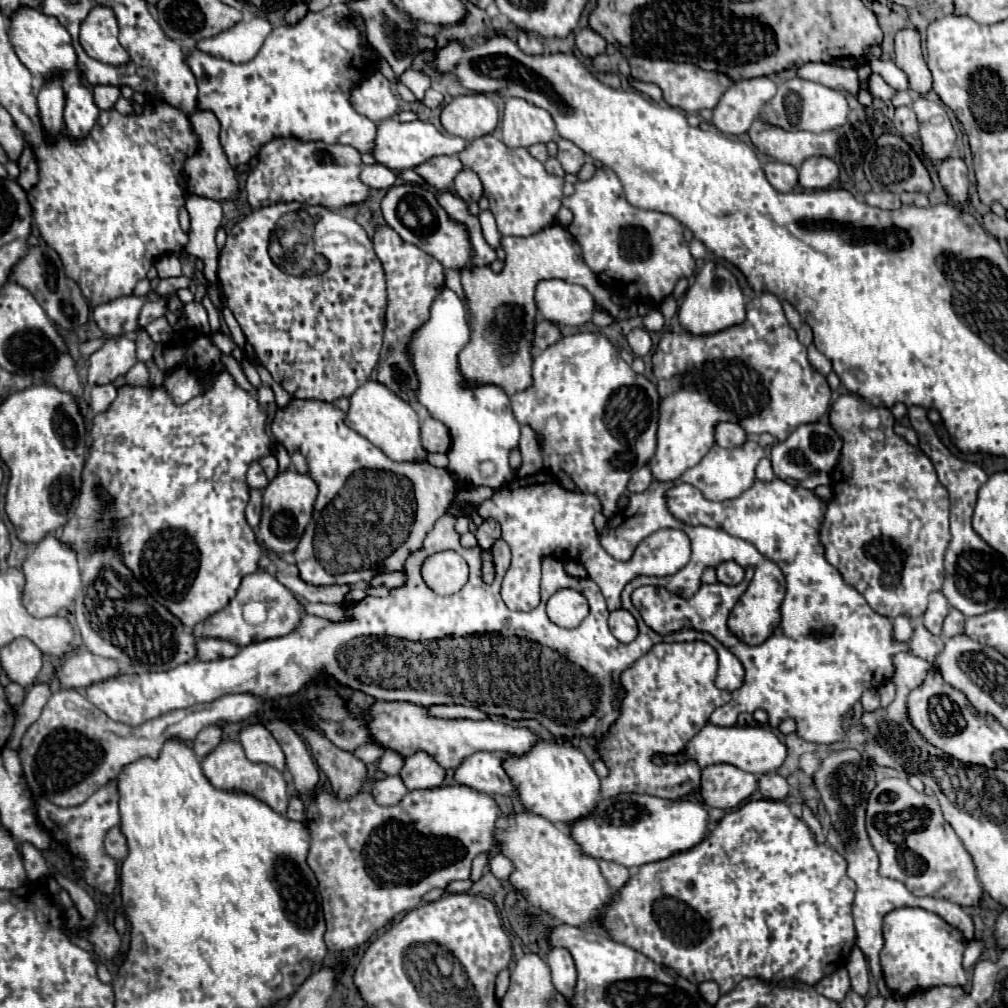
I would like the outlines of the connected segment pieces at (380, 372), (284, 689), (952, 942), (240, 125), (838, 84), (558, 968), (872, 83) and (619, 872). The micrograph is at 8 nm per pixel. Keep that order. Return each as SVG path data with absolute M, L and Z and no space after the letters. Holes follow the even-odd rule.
M387 224L379 226L375 230L373 248L385 270L387 310L385 310L385 318L383 318L385 320L385 342L383 342L383 350L381 350L379 362L377 362L371 378L385 384L387 388L391 388L391 392L395 392L399 398L403 398L407 402L415 402L417 400L417 396L415 396L417 376L415 376L415 370L411 368L411 360L405 354L405 350L411 340L413 330L419 328L419 324L423 324L423 320L427 320L431 300L435 300L435 296L443 288L443 266L433 256L423 252L421 248L415 248L413 244L399 240L399 234L395 230L391 230Z
M445 514L437 520L433 530L427 534L423 548L411 554L411 558L405 562L407 568L407 584L401 588L391 590L387 598L371 598L367 596L361 602L351 604L351 616L353 620L343 622L343 624L333 624L329 620L309 616L305 614L301 620L301 626L281 638L275 640L263 640L255 642L249 646L243 646L237 656L233 658L223 658L223 660L213 660L213 662L201 662L193 660L187 664L181 664L169 672L145 672L145 674L119 674L115 678L95 682L87 688L85 698L101 708L107 716L113 720L125 722L125 724L143 724L151 718L157 718L169 710L177 708L189 708L193 704L201 702L213 702L225 694L231 692L255 692L259 696L267 698L277 698L277 696L293 696L299 692L299 688L307 682L311 682L319 674L333 676L337 682L351 686L355 690L363 690L365 694L383 700L383 702L395 702L395 700L405 700L413 702L419 706L431 706L431 704L465 704L465 706L475 706L483 710L489 716L503 716L507 720L537 720L543 730L547 730L551 736L561 736L561 738L599 738L603 736L619 718L621 708L615 706L621 700L621 690L619 690L619 676L635 664L643 654L649 652L649 648L657 642L691 642L691 640L703 640L711 644L719 656L719 670L717 670L717 688L727 688L733 692L743 684L743 666L739 660L715 638L709 640L707 634L695 632L695 630L681 630L673 636L659 636L655 630L645 626L645 622L639 622L639 636L631 644L621 644L619 640L613 638L609 626L607 626L607 608L605 608L605 598L595 582L589 578L573 578L565 572L563 562L555 558L543 560L543 578L541 578L541 602L539 608L533 608L529 612L513 612L507 610L505 602L501 600L499 588L503 574L509 568L511 562L511 550L505 540L499 540L495 544L495 584L483 584L479 576L479 548L463 548L459 544L459 534L455 532L455 518ZM443 550L455 550L459 552L465 562L469 564L469 580L467 584L455 592L453 596L441 596L435 594L421 578L421 564L437 552ZM557 588L575 588L579 590L591 606L591 614L581 622L581 626L573 630L559 628L557 624L551 624L547 614L545 614L545 602L549 596L555 594ZM415 642L423 644L423 654L415 654L417 646ZM591 684L597 684L599 688L599 700L595 704L595 710L591 716L585 716L589 706L591 706Z
M895 908L883 918L883 938L885 946L881 950L881 968L885 984L893 996L903 998L915 990L927 990L939 984L967 984L965 970L961 968L967 940L941 916L923 908Z
M339 2L335 6L327 6L321 12L307 12L307 16L297 26L283 24L279 28L273 28L273 32L267 36L257 56L247 64L235 66L229 60L215 58L201 50L193 50L193 54L187 56L187 62L199 86L199 108L211 110L219 118L221 122L219 140L231 166L237 168L241 164L247 164L251 158L259 154L261 146L273 138L295 138L303 142L319 140L325 144L351 144L361 154L373 152L377 124L367 120L365 116L359 116L351 108L349 92L367 76L367 72L375 68L377 56L373 48L361 38L361 32L357 28L341 24L341 18L345 16L349 16L349 10L345 8L343 2ZM353 62L359 62L361 68L353 68L351 66Z
M807 62L799 66L797 76L803 80L813 80L829 88L839 88L851 94L859 92L859 78L853 68L843 68L835 64L825 64L825 62Z
M553 948L549 952L547 964L551 968L553 974L553 984L559 992L563 992L563 996L571 996L573 988L575 988L575 980L577 980L577 972L575 972L575 964L571 954L565 948Z
M873 74L869 78L869 91L873 97L879 97L884 101L891 100L896 94L896 91L879 74Z
M599 860L599 868L601 868L601 874L605 876L607 884L615 890L619 890L627 880L629 880L629 870L615 864L615 862L607 862L607 860Z

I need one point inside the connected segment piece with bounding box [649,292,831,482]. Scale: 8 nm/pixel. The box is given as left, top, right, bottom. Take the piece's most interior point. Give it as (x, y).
(757, 375)

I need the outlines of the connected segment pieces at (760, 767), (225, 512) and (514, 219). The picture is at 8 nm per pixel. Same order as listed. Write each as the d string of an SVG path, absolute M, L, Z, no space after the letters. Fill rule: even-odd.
M707 724L695 738L691 738L679 754L657 754L653 758L655 764L683 764L693 760L699 768L707 768L711 764L733 764L749 774L767 774L775 772L787 756L785 744L767 728L767 726L731 726L719 728L715 724Z
M226 370L216 374L212 383L213 386L207 388L203 394L195 396L193 400L189 400L187 404L181 404L181 406L173 404L167 390L161 388L161 386L157 386L157 388L153 388L153 386L147 386L147 388L123 386L123 388L119 388L117 400L111 404L111 408L93 418L93 426L91 426L93 444L91 444L89 458L87 458L85 468L83 468L81 496L77 500L77 506L75 506L73 514L71 514L71 520L67 522L67 526L63 528L63 534L61 534L61 540L65 544L71 544L75 550L91 550L95 544L107 544L107 540L109 540L111 546L117 544L117 548L123 554L125 564L133 570L135 578L143 582L143 586L155 596L155 600L159 600L165 608L169 608L175 616L179 616L179 620L187 628L193 628L201 620L209 618L211 614L215 614L223 606L227 606L227 602L235 596L235 590L239 588L241 578L247 576L247 574L257 572L257 562L261 558L261 548L255 540L253 528L245 520L245 506L247 506L247 500L249 500L249 486L245 482L245 472L247 472L251 462L255 462L255 460L259 460L267 454L277 454L275 442L265 432L267 414L263 412L259 402L253 400L251 394L247 394L243 388L239 388L235 384L235 380L231 378L231 374ZM97 482L101 482L107 488L107 492L113 496L113 504L107 504L107 502L97 498L97 494L93 490L93 486Z
M487 134L471 140L471 148L459 160L483 180L485 196L503 236L531 236L555 222L563 198L563 178L549 174L543 162L533 158L527 148L507 148L501 140Z

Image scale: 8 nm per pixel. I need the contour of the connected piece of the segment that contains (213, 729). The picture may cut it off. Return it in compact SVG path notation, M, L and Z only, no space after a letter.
M209 726L203 732L199 732L199 736L193 740L193 752L203 758L207 756L217 744L221 742L221 730L219 726Z

